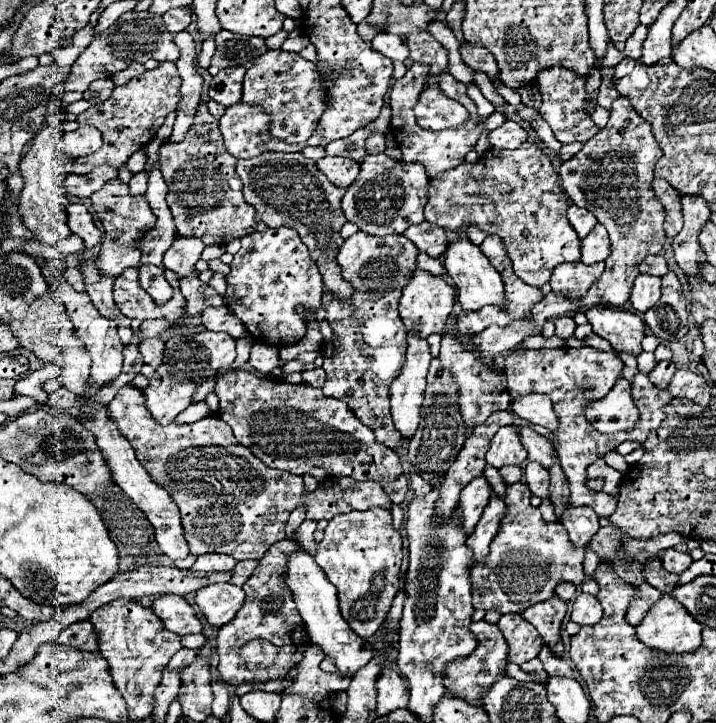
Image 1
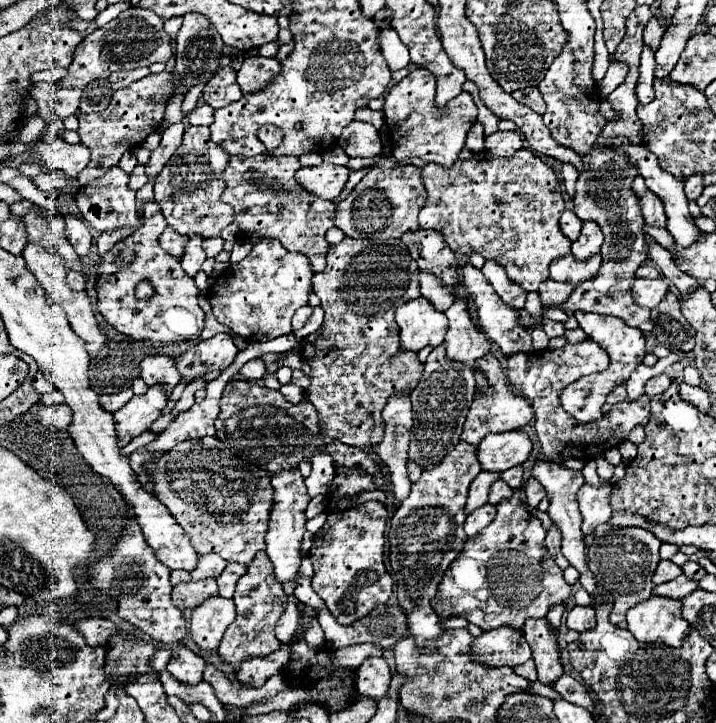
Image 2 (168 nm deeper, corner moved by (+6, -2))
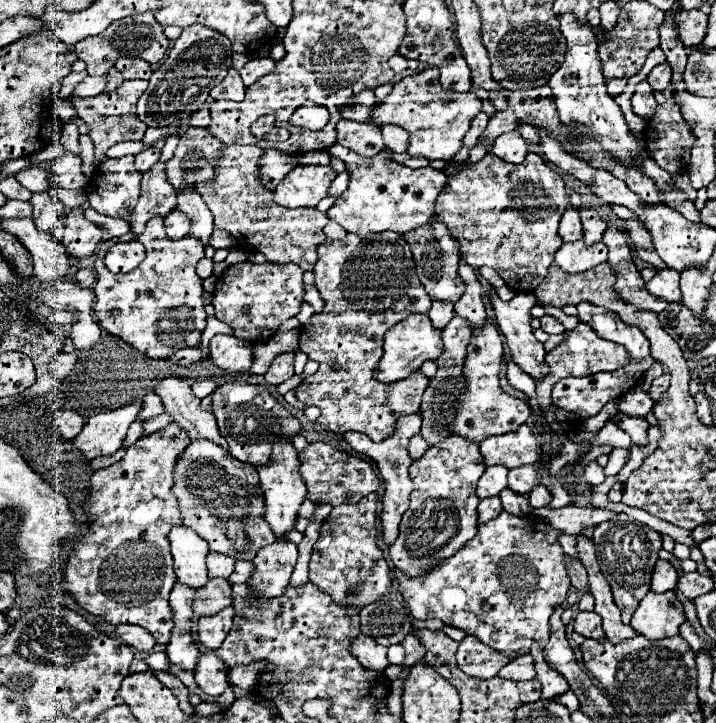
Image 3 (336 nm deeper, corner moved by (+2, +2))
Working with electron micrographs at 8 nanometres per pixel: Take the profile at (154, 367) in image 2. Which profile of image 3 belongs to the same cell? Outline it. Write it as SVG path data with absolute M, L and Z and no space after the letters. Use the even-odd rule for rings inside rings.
M168 377L160 381L160 385L156 387L156 395L160 395L162 405L166 407L166 413L172 417L172 421L178 423L192 441L208 439L228 451L228 443L220 435L214 415L200 409L200 399L190 391L188 379Z

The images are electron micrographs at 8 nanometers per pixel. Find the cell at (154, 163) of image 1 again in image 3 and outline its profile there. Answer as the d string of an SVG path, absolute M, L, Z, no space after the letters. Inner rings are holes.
M42 191L42 193L32 193L32 199L30 199L32 207L34 207L34 223L38 229L44 229L44 231L52 231L58 217L64 213L64 207L60 201L56 201L52 197L50 191Z

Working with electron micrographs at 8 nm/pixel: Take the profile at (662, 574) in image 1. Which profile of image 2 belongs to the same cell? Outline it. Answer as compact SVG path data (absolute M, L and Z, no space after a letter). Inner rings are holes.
M680 575L672 581L660 583L654 587L654 595L662 595L662 597L672 597L672 599L680 599L686 597L688 593L692 593L694 589L698 589L696 581L690 581L686 575Z

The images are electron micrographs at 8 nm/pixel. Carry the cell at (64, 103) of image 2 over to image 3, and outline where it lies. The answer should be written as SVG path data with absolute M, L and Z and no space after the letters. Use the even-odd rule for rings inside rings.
M86 77L72 93L70 101L74 97L94 97L94 95L100 95L104 89L106 89L106 77Z

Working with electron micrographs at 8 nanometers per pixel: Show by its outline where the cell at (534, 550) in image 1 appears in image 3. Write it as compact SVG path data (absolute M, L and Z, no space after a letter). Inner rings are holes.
M500 513L500 517L478 527L478 533L468 545L432 567L432 571L408 577L396 569L398 591L404 597L404 603L412 617L416 619L440 619L444 625L464 629L468 635L478 637L488 647L500 651L508 659L514 655L530 653L532 643L536 641L540 649L546 647L550 639L550 615L556 605L562 605L570 591L570 577L566 571L568 557L564 555L558 537L562 531L554 529L542 519L536 517L512 517L510 513Z

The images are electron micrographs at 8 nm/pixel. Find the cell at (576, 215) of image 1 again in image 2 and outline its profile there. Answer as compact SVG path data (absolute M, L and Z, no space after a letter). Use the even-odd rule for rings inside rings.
M564 211L560 217L560 229L570 241L576 241L582 229L582 221L572 211Z

